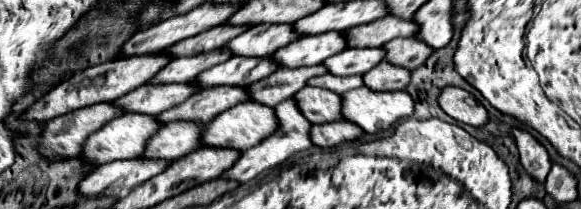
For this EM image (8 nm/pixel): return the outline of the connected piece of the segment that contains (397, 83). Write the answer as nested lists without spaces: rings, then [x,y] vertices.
[[[383,60],[371,72],[363,74],[363,80],[371,90],[403,90],[411,82],[411,72]]]

